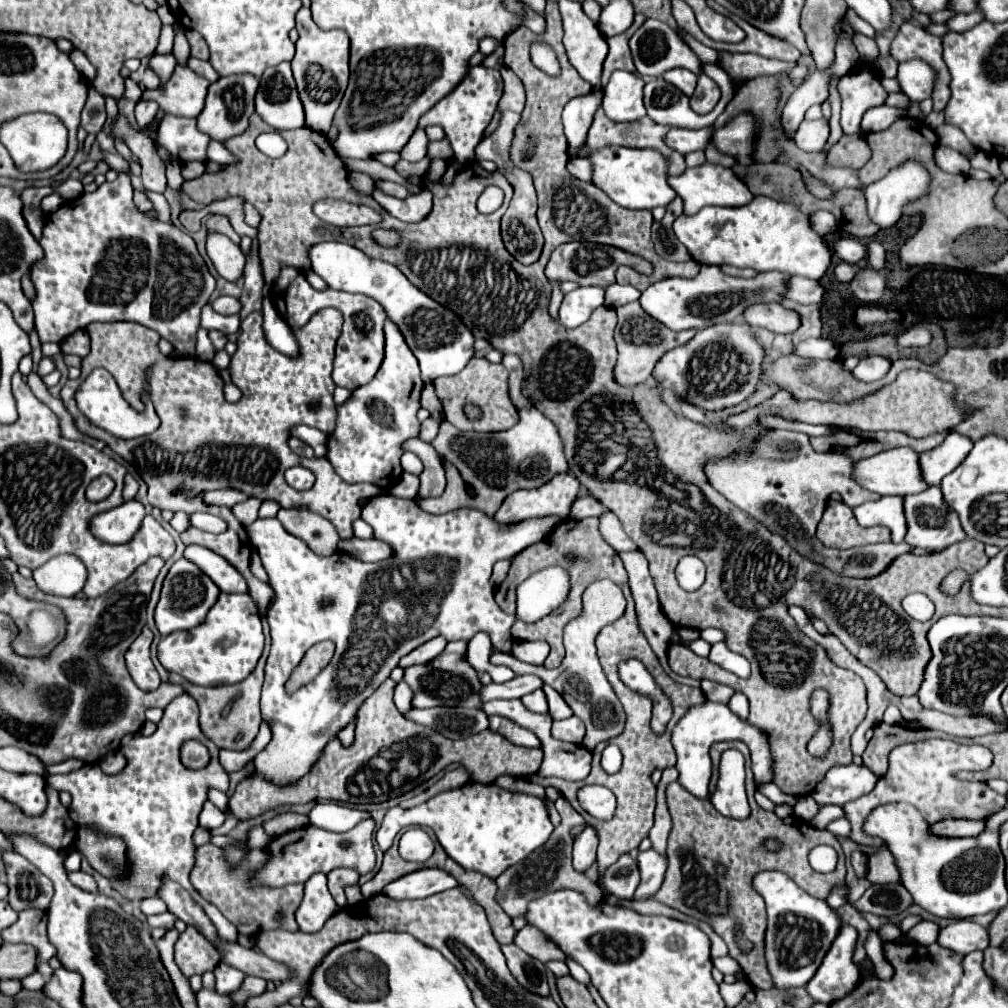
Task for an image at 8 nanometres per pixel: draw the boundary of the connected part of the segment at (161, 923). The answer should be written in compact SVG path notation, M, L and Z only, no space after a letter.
M164 912L164 914L156 914L156 916L148 916L148 926L150 928L174 928L174 922L176 922L178 918L176 916L172 916L170 912Z

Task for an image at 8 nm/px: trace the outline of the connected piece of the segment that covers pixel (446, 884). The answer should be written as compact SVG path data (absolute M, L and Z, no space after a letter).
M422 868L390 882L384 888L384 892L396 900L416 900L416 898L426 898L456 886L458 886L458 880L454 880L452 874L446 874L446 870Z

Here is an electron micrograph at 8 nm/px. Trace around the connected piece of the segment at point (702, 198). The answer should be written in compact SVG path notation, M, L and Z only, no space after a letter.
M708 162L700 168L688 168L686 174L678 178L670 178L668 182L676 190L676 194L684 200L684 214L688 216L696 214L700 208L710 204L712 206L744 206L754 198L748 186L732 170L716 166L716 164L708 164Z

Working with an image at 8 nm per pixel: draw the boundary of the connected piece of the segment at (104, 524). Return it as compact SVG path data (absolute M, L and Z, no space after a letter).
M136 498L126 500L122 506L112 508L94 516L92 532L96 538L108 544L126 544L132 540L136 530L140 528L142 518L146 516L142 502Z

